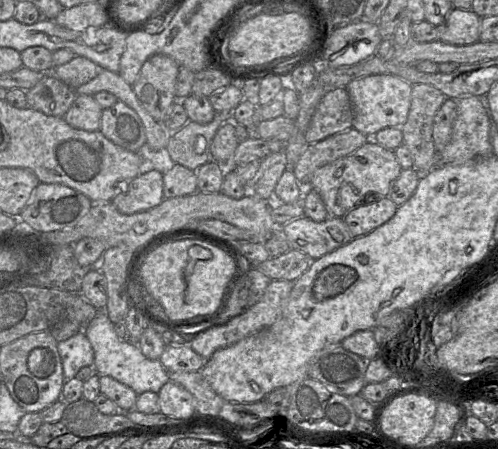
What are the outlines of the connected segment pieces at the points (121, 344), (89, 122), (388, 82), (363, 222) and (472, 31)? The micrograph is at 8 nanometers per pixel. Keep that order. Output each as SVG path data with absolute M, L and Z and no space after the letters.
M98 310L96 317L83 329L94 351L93 367L99 376L110 376L133 389L138 395L145 391L158 393L169 379L169 372L162 366L159 359L147 358L137 343L121 340L114 329L105 310Z
M78 94L63 118L75 129L94 132L100 130L102 110L92 95Z
M374 74L356 79L346 89L353 105L352 127L372 138L387 127L401 127L408 118L411 106L412 86L407 81L391 74Z
M389 197L372 198L370 202L355 207L343 218L352 239L364 236L388 222L398 208Z
M452 8L444 22L437 27L438 39L452 45L470 45L480 40L481 18L472 10Z

